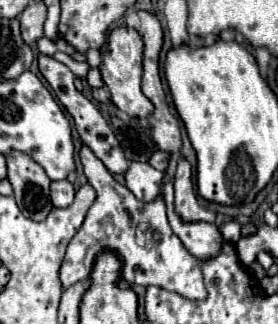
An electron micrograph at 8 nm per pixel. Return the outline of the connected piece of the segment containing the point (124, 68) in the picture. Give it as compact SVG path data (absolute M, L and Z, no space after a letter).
M119 26L119 28L111 30L111 34L107 38L107 46L103 50L103 60L101 60L99 70L101 70L105 86L111 92L113 104L121 112L125 112L133 118L145 118L155 110L153 104L149 102L149 98L141 92L141 74L143 74L141 60L143 60L143 40L137 34L137 30L131 28L131 32L129 32L127 26Z

